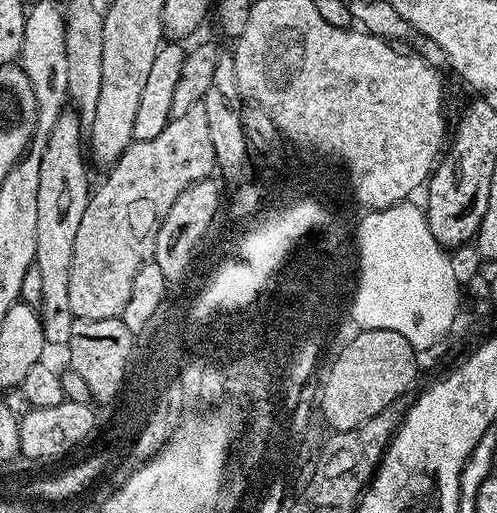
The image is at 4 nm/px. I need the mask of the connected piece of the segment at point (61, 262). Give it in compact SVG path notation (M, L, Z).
M73 111L61 112L59 119L55 119L55 127L51 127L47 147L43 147L43 163L39 163L39 239L35 243L35 251L37 252L35 267L39 271L39 280L43 286L43 299L39 306L41 326L46 342L50 346L68 346L71 339L71 323L75 319L71 311L70 298L71 255L75 255L75 234L79 232L79 222L83 220L83 211L87 211L91 192L89 169L85 166L85 157L87 161L81 118Z

